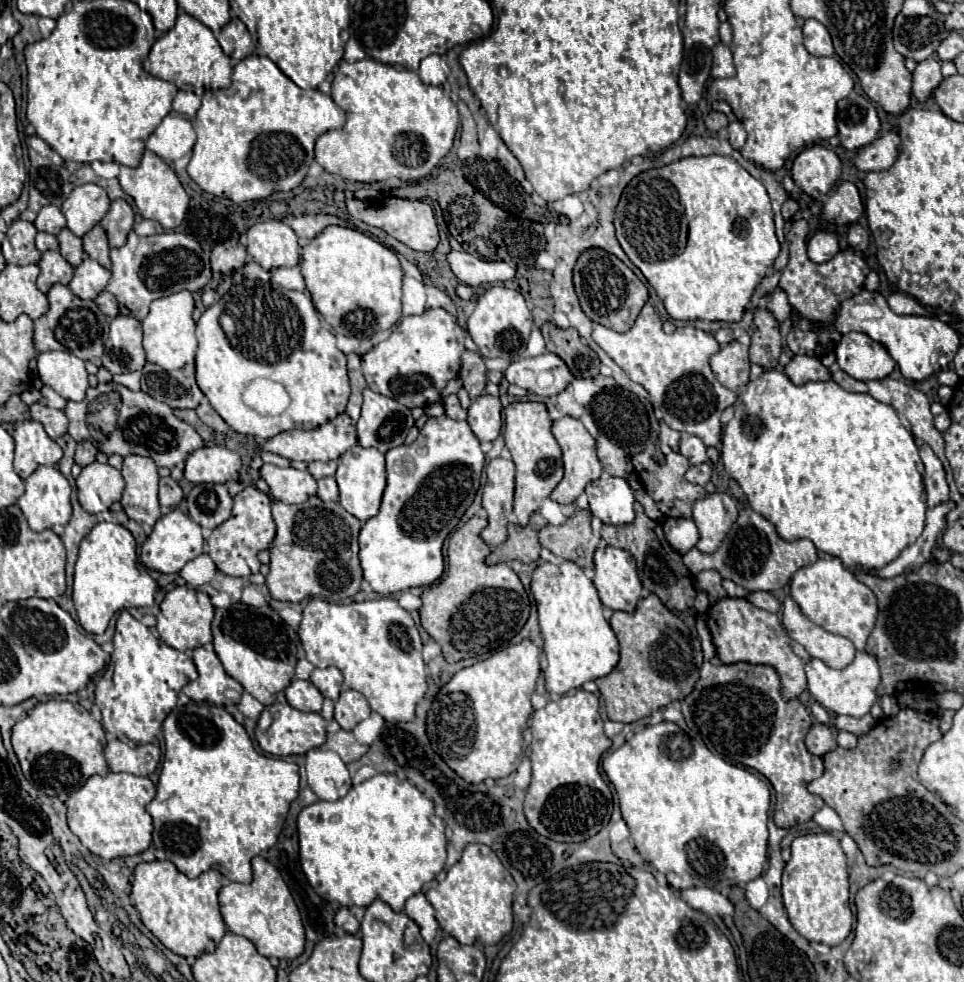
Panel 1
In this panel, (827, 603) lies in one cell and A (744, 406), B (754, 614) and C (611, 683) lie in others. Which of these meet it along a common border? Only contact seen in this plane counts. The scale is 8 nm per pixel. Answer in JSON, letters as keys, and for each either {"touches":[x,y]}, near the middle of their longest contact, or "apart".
{"A":{"touches":[843,564]},"B":"apart","C":"apart"}

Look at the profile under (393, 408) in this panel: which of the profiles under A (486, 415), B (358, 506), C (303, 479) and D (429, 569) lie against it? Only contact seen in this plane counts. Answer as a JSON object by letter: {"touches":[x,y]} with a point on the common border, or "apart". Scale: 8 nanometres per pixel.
{"A":"apart","B":{"touches":[371,447]},"C":"apart","D":{"touches":[394,447]}}

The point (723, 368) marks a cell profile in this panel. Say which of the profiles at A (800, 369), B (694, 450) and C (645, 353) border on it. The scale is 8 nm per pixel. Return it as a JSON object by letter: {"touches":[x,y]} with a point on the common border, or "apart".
{"A":"apart","B":"apart","C":{"touches":[715,376]}}

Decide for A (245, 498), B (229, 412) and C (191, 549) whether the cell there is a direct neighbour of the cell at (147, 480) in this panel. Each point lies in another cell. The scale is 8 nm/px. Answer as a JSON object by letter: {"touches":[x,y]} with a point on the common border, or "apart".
{"A":"apart","B":"apart","C":{"touches":[157,520]}}

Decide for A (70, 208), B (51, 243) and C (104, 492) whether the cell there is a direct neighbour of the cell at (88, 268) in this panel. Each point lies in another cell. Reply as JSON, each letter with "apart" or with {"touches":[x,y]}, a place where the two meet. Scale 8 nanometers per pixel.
{"A":"apart","B":"apart","C":"apart"}

